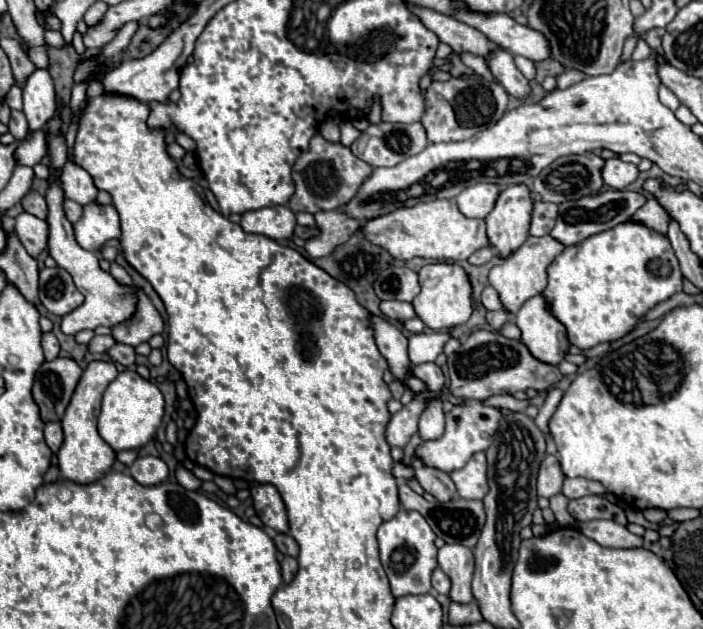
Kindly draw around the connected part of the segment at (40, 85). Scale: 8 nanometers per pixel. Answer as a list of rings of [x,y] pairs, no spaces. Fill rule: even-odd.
[[[36,69],[24,85],[24,115],[30,129],[42,129],[56,115],[56,107],[56,91],[50,73]]]

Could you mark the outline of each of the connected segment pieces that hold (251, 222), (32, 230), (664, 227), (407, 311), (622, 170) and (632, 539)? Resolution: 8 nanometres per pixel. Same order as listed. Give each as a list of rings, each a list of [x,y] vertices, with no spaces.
[[[286,205],[262,207],[256,211],[246,211],[240,221],[246,233],[266,235],[270,239],[288,239],[296,227],[296,215]]]
[[[20,213],[16,217],[16,231],[14,231],[28,251],[28,255],[38,257],[40,251],[46,249],[48,245],[48,223],[44,219],[38,219],[32,213]]]
[[[648,199],[632,217],[634,221],[658,231],[660,235],[666,235],[668,233],[668,213],[658,205],[658,201],[654,199]]]
[[[380,301],[380,311],[388,319],[396,319],[396,321],[408,321],[416,317],[412,303],[404,303],[404,301]]]
[[[608,159],[602,167],[602,179],[612,189],[624,189],[638,177],[638,167],[634,163],[624,163],[622,159]]]
[[[594,519],[594,521],[586,521],[586,523],[578,523],[578,529],[594,539],[596,543],[600,543],[602,547],[642,547],[642,537],[630,533],[626,527],[618,525],[616,521],[606,521],[606,519]]]

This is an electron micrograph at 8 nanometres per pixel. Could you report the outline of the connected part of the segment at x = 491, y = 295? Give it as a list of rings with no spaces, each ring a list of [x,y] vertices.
[[[490,285],[484,287],[480,299],[482,299],[482,305],[484,305],[486,309],[502,309],[502,303],[500,303],[500,297],[498,297],[496,289],[490,287]]]

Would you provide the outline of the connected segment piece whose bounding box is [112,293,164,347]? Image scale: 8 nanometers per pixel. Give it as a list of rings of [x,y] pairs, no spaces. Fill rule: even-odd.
[[[142,293],[136,315],[130,321],[124,321],[122,325],[112,327],[112,337],[116,339],[116,343],[136,347],[136,345],[148,341],[152,335],[158,335],[164,331],[164,321],[162,321],[160,313],[144,297],[146,295]]]

